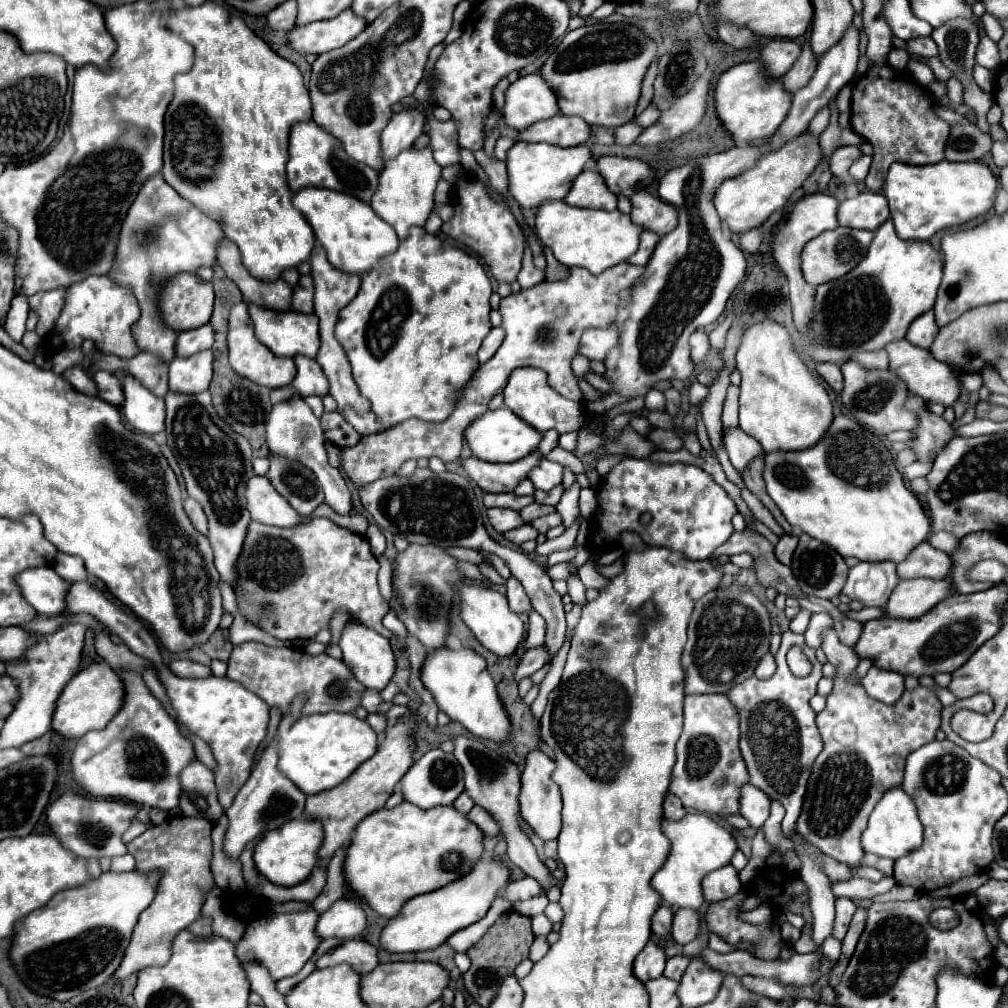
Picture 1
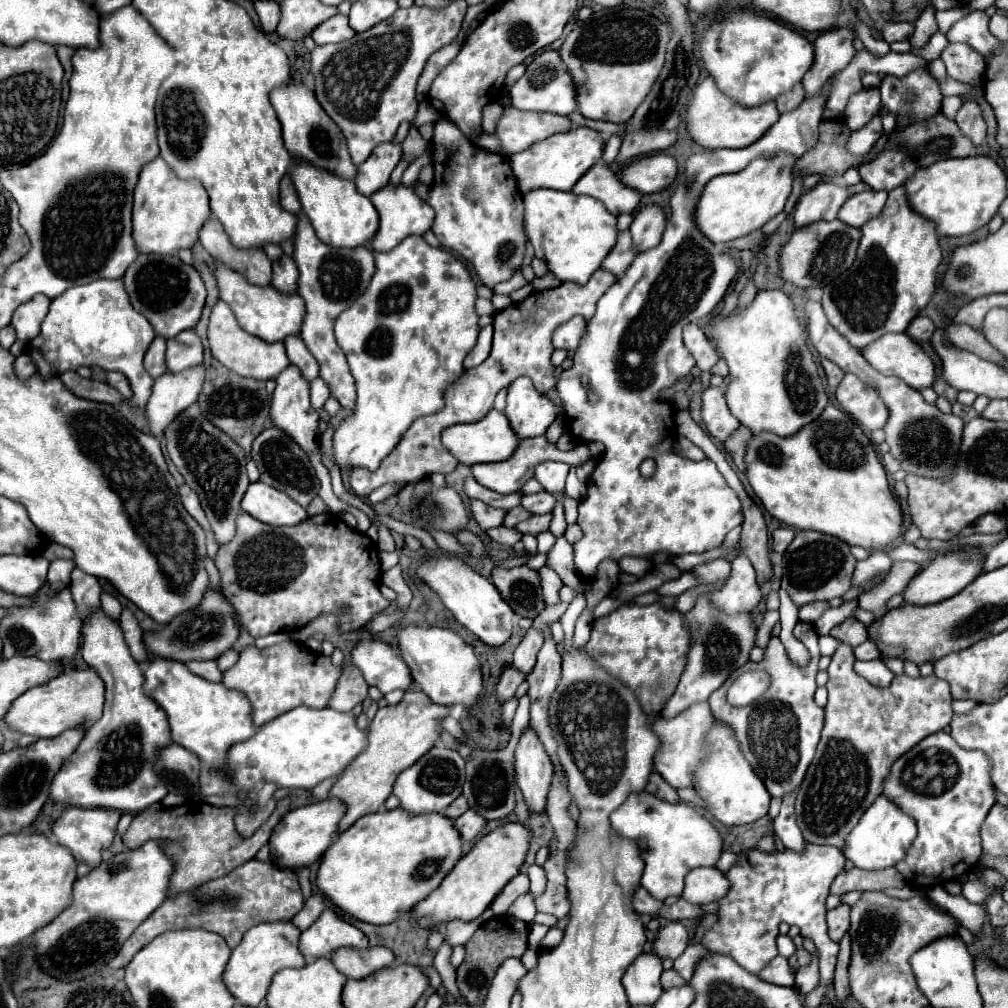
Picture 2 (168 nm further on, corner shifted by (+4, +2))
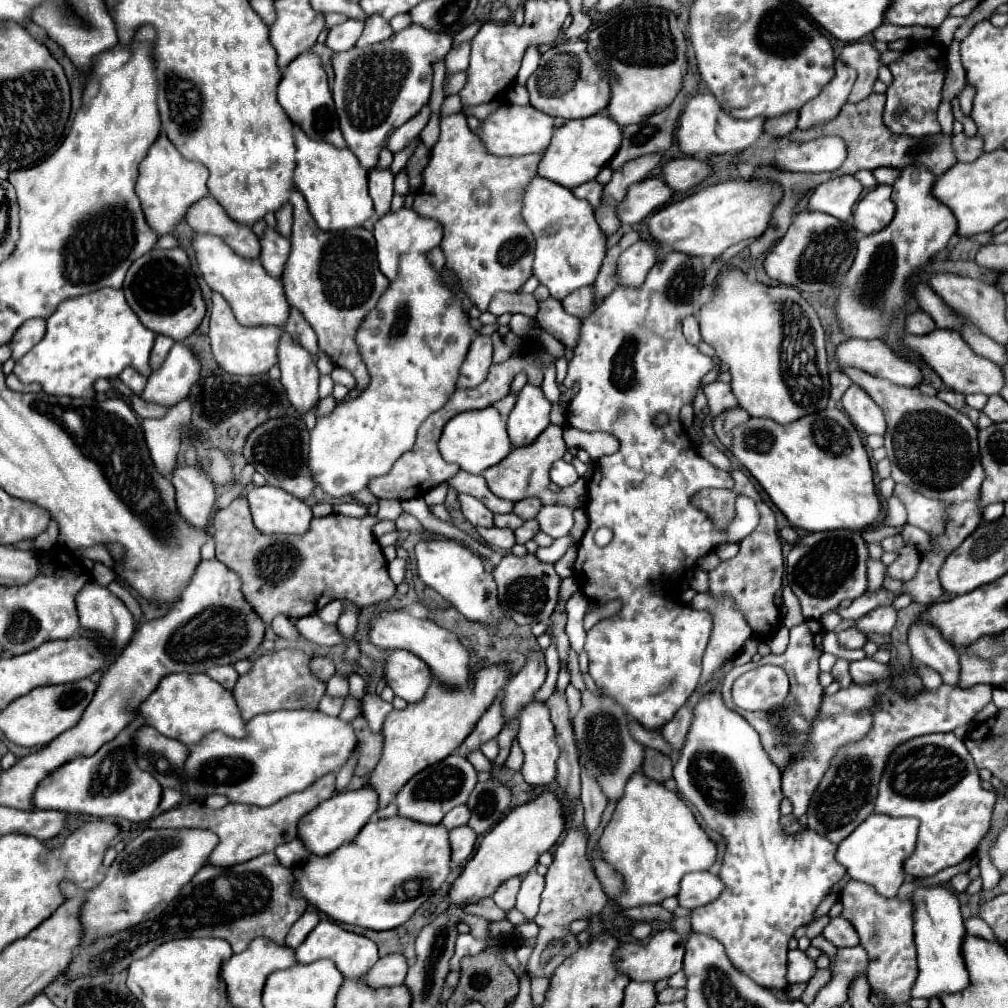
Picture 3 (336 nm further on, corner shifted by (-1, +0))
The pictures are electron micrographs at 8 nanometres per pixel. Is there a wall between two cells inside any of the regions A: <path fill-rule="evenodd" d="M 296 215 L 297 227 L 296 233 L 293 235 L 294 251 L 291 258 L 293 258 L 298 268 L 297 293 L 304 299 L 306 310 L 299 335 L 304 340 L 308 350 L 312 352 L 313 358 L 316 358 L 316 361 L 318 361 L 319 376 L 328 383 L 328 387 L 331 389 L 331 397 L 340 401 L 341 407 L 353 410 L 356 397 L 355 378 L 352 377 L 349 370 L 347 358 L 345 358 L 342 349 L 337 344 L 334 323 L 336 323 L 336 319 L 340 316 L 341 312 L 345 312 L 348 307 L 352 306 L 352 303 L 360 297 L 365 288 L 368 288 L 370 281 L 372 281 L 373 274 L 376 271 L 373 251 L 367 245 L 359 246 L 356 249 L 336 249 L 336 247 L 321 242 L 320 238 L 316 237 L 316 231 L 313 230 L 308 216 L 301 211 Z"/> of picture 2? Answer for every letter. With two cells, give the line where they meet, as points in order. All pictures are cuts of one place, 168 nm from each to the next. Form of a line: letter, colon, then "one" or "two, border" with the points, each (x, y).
A: one

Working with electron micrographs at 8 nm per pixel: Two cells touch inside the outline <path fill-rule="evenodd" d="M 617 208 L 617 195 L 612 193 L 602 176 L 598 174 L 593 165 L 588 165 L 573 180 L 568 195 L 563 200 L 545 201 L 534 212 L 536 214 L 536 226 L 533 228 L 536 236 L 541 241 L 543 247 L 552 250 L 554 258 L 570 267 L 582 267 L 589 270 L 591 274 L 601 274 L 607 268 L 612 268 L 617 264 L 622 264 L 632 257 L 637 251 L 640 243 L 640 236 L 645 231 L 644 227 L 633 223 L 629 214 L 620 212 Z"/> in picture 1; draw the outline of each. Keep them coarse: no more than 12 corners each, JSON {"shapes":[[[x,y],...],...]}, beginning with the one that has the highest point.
{"shapes":[[[588,165],[573,180],[563,202],[611,211],[617,195]],[[545,201],[533,228],[543,247],[591,274],[637,251],[629,214]]]}

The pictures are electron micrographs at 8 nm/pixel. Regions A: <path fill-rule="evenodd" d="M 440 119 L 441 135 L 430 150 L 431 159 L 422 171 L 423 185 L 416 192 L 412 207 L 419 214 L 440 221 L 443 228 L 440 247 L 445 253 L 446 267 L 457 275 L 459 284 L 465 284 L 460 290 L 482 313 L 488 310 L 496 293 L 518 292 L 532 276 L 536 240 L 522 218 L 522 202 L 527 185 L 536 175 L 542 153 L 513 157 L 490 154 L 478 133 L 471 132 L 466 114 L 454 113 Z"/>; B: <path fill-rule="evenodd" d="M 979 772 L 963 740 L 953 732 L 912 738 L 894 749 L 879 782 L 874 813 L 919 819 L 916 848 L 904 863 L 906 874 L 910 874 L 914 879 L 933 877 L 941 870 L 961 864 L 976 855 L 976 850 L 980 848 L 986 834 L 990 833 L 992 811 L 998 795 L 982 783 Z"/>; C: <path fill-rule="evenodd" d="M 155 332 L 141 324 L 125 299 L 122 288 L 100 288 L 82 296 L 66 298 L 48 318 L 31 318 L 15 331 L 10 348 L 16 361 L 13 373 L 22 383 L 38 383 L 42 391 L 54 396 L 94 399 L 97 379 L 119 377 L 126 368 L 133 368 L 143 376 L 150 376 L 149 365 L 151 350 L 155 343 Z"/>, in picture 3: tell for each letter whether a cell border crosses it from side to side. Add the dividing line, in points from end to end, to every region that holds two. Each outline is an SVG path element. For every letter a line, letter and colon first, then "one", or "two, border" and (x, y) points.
A: one
B: one
C: two, border (46, 319), (42, 338), (20, 358), (15, 360)

